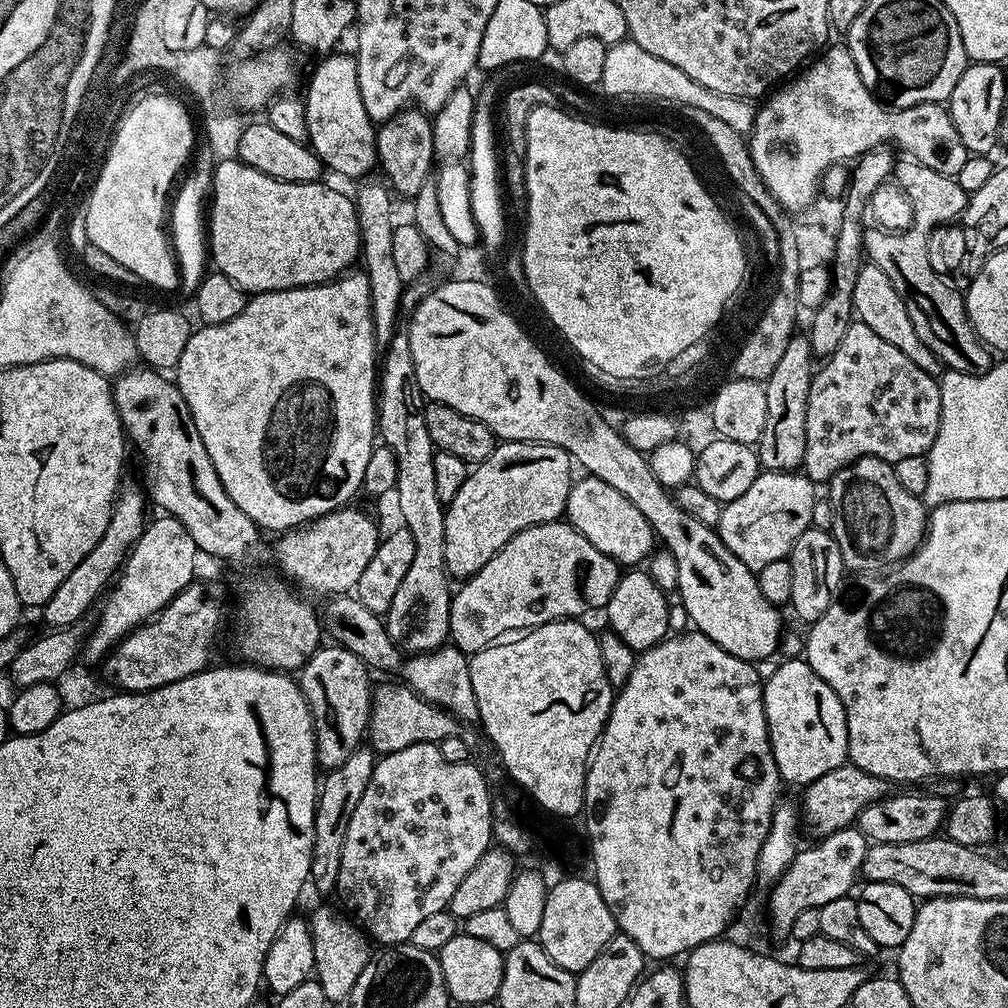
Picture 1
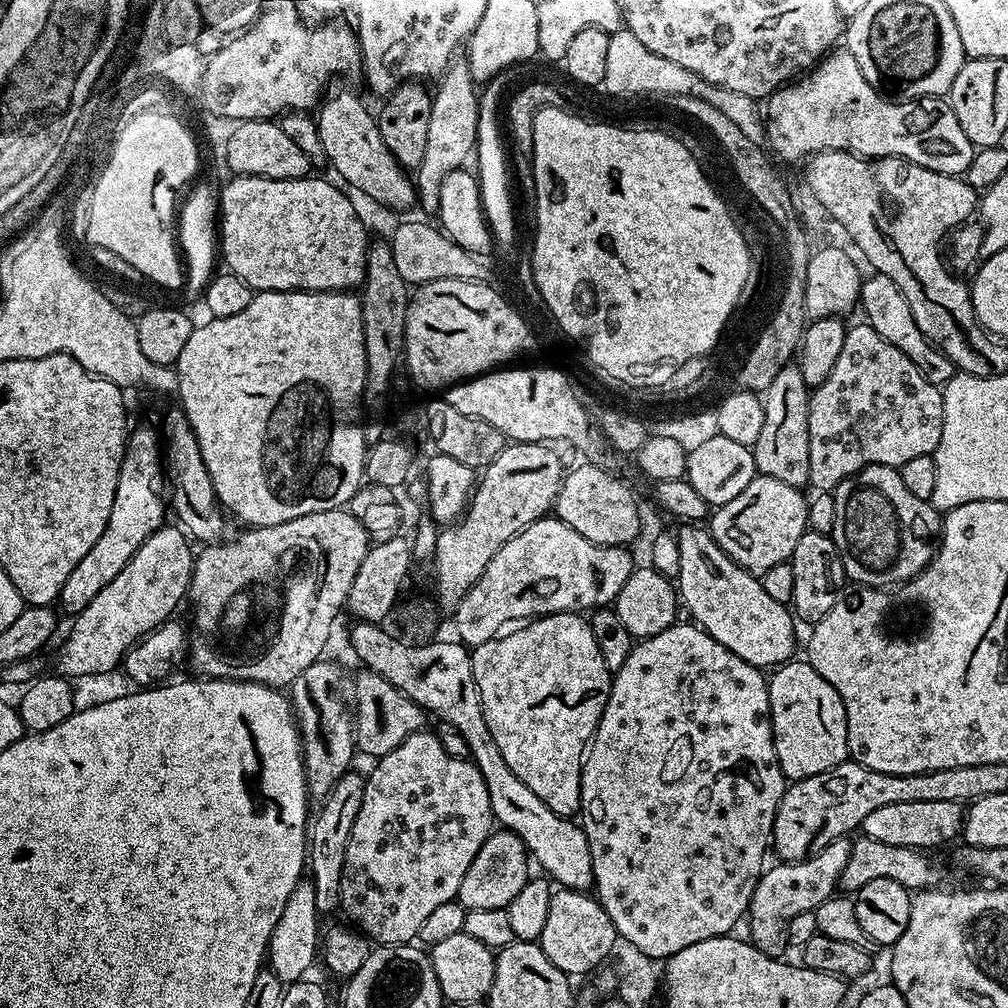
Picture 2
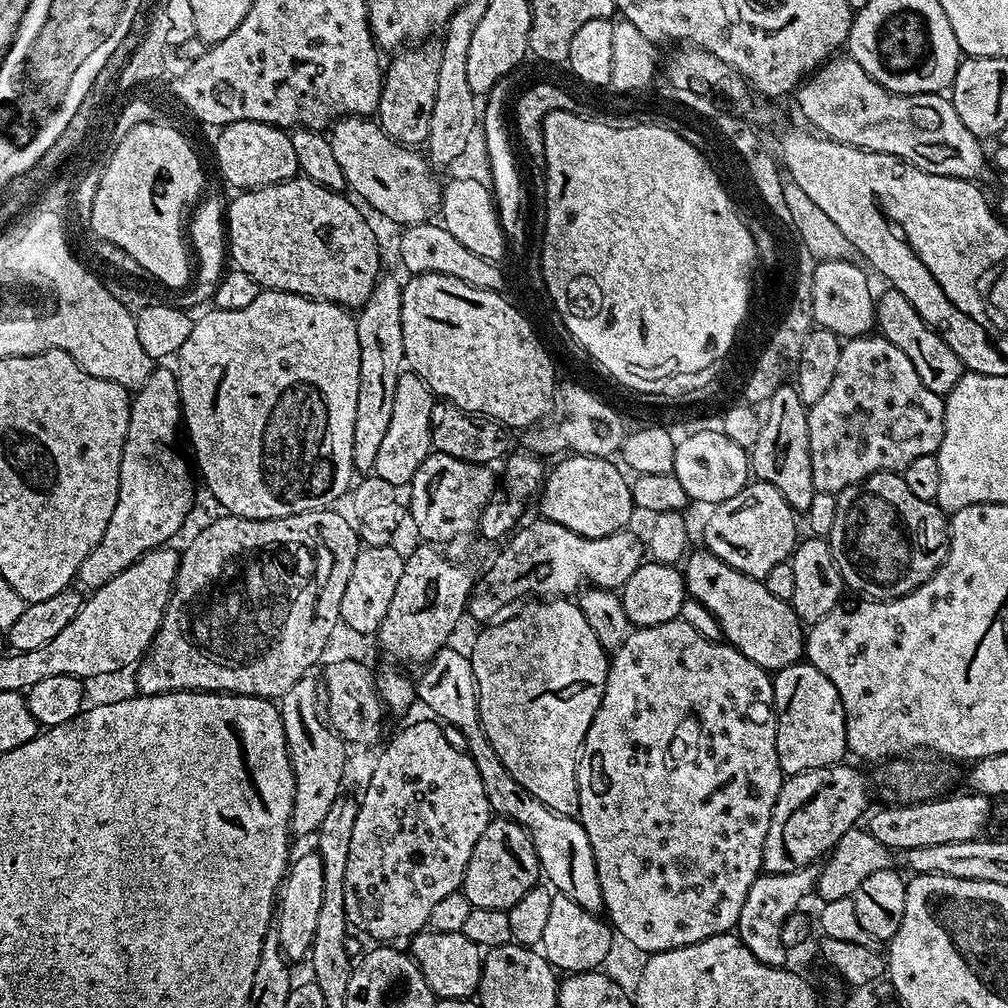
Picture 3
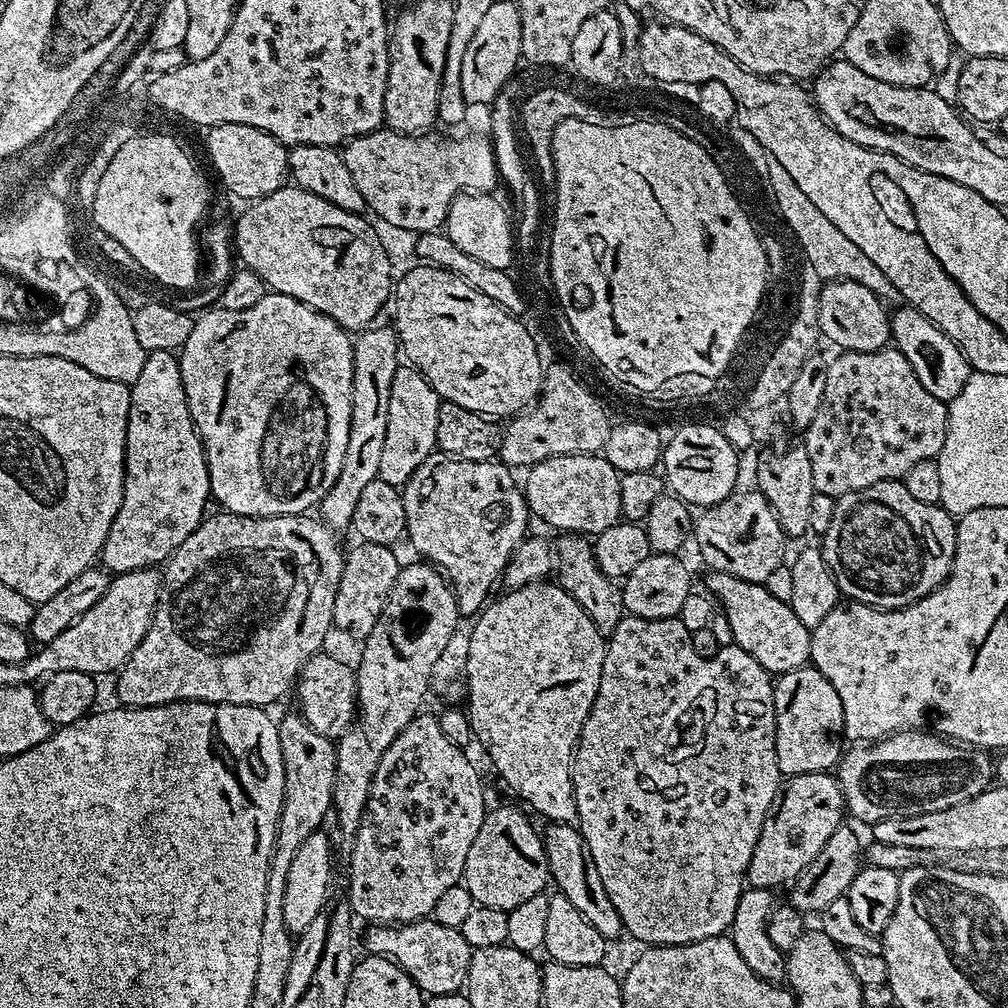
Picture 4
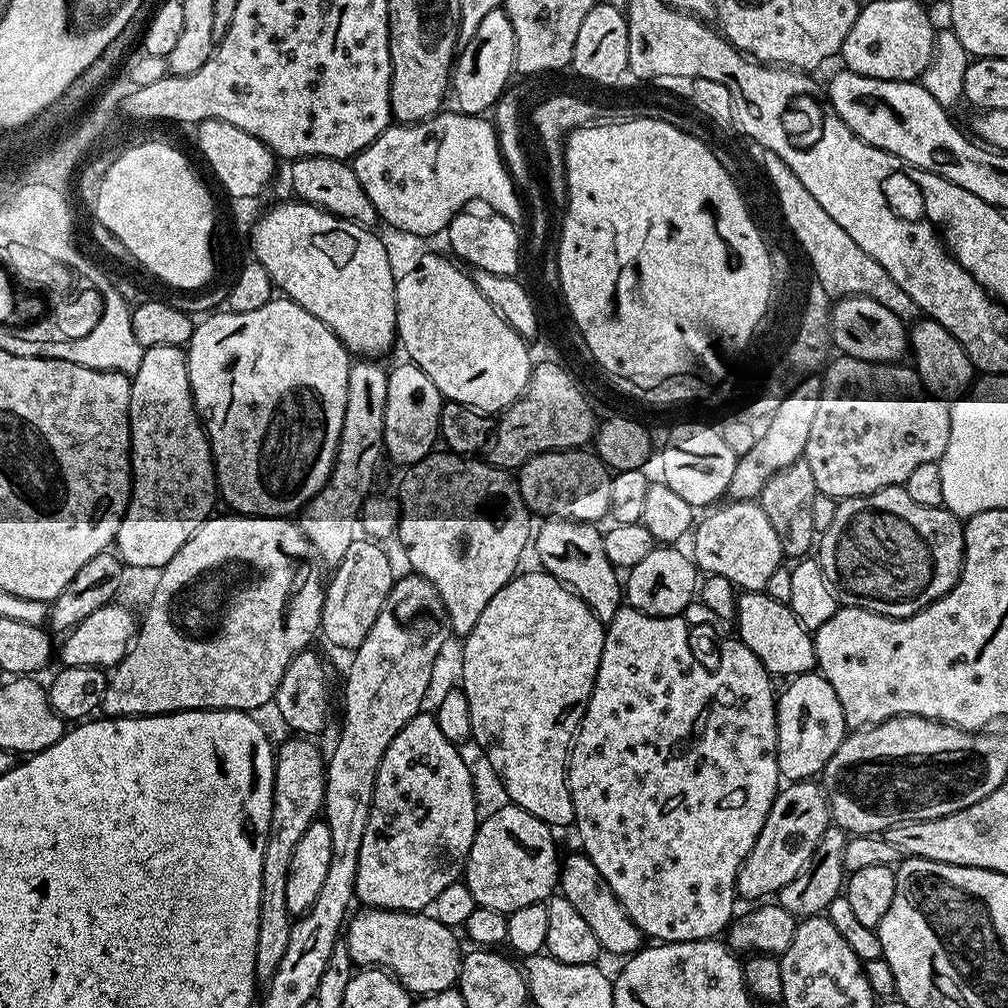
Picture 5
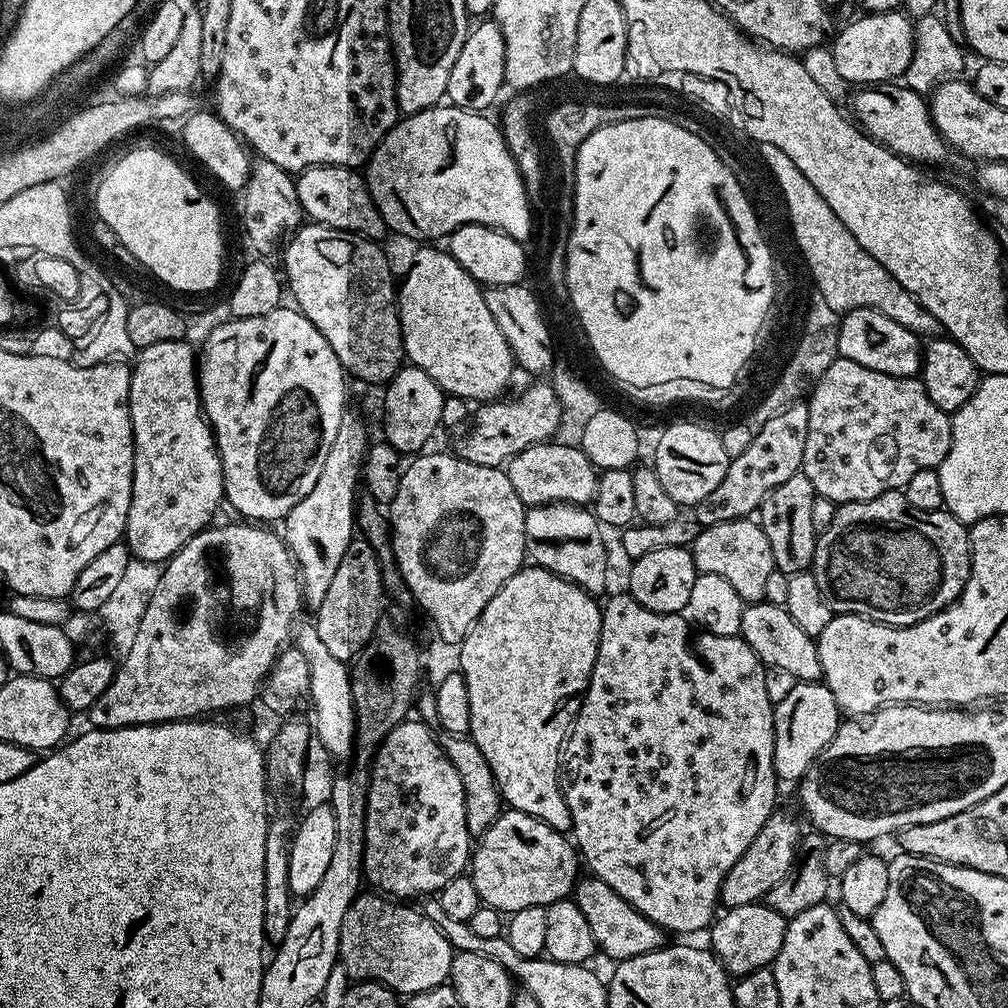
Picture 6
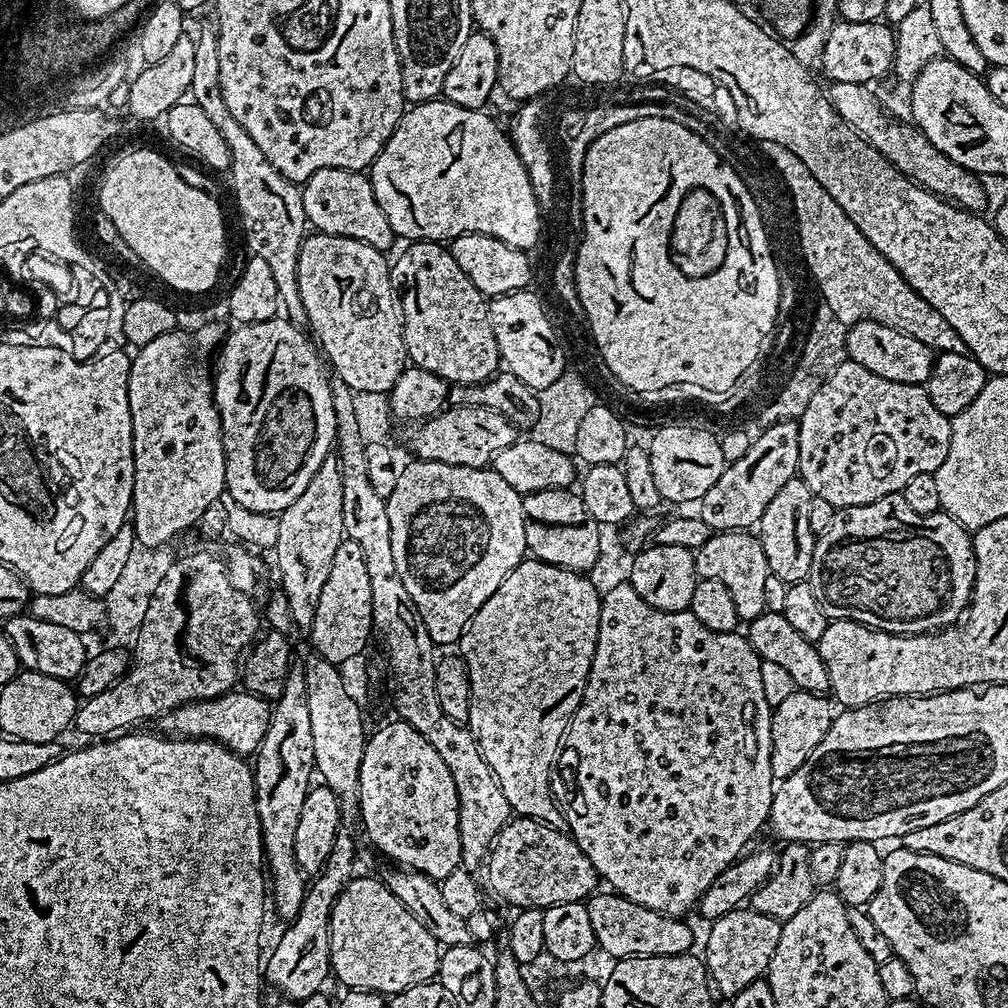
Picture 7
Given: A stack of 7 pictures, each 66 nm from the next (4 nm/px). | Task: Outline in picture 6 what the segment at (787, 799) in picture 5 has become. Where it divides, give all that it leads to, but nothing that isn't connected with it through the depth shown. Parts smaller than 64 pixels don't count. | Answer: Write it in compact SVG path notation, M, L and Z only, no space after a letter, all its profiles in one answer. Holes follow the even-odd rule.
M772 811L770 818L766 818L766 826L762 826L754 842L750 842L746 854L742 854L742 858L730 866L730 874L726 874L720 887L720 904L725 909L763 901L768 892L774 890L774 886L778 886L778 882L786 879L792 871L802 848L800 824L790 813L780 811Z

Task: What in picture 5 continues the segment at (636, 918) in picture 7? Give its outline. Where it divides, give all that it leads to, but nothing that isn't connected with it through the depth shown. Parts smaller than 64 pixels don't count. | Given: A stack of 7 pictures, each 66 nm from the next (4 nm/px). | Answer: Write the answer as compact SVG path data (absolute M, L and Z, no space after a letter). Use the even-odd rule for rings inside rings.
M576 850L569 856L567 853L563 857L558 888L570 902L570 906L574 906L574 910L578 910L578 914L582 914L582 919L590 926L590 930L594 930L594 938L598 938L603 951L614 952L625 958L640 951L642 947L640 928L626 914L619 898L608 889L606 878L602 878L602 874L598 874L598 870L583 851Z

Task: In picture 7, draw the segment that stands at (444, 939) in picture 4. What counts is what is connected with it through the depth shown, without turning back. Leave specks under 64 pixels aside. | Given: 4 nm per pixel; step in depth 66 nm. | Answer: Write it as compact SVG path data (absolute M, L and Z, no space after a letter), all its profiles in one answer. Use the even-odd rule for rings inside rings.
M357 875L342 890L342 894L334 902L334 910L330 918L330 950L332 963L330 972L337 976L348 990L361 992L378 992L395 994L415 984L427 984L440 971L441 944L434 934L394 898L394 894L385 886L383 879L372 876Z

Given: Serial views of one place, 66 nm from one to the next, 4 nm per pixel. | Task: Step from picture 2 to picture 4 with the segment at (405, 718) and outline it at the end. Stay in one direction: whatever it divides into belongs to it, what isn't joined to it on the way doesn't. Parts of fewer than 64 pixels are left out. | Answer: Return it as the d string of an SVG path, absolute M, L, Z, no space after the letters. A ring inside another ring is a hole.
M323 650L311 656L300 671L294 685L294 697L300 705L304 721L333 742L348 729L356 718L356 674L354 668L338 662Z

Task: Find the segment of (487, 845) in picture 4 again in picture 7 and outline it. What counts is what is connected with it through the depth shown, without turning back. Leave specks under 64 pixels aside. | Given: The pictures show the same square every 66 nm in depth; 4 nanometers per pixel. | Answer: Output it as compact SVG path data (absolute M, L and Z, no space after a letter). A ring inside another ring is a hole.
M515 817L505 824L504 828L500 831L495 842L490 849L490 857L486 862L486 873L488 872L488 882L492 886L493 890L501 896L508 904L513 904L513 909L519 910L522 908L549 908L550 906L558 906L562 902L584 902L588 897L593 895L598 888L598 877L594 866L590 862L590 858L586 858L586 854L580 849L571 835L568 835L565 831L554 827L553 825L543 824L540 821L532 820L528 817Z

